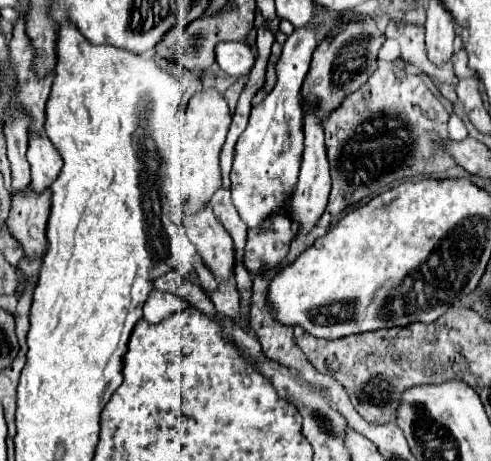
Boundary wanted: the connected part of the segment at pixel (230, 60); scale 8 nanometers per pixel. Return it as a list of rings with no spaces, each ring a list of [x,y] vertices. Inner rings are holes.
[[[222,41],[216,45],[216,63],[222,71],[232,77],[240,77],[250,73],[254,65],[254,53],[248,43],[242,41]]]

